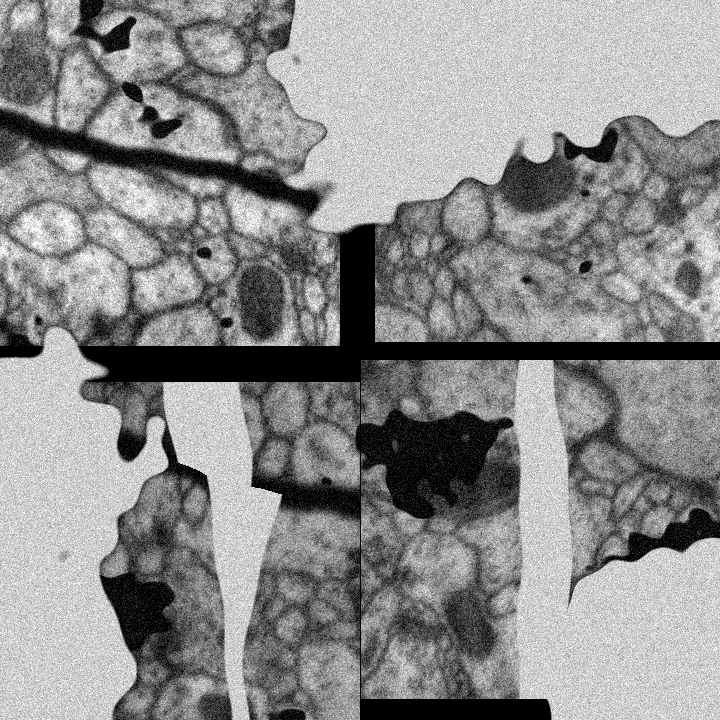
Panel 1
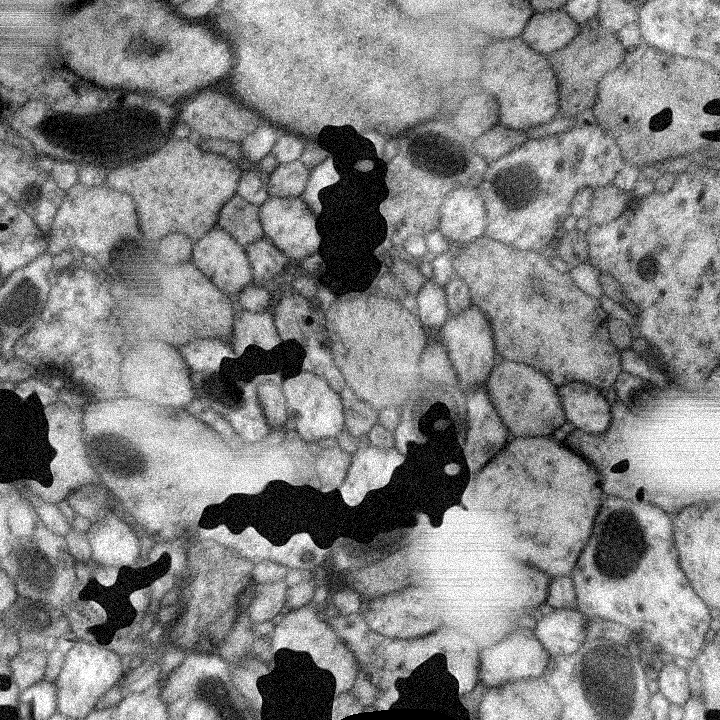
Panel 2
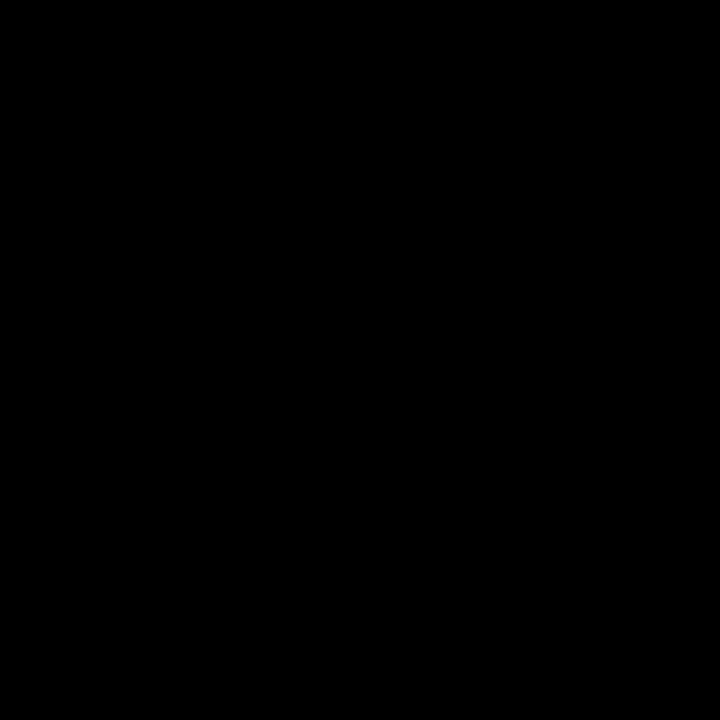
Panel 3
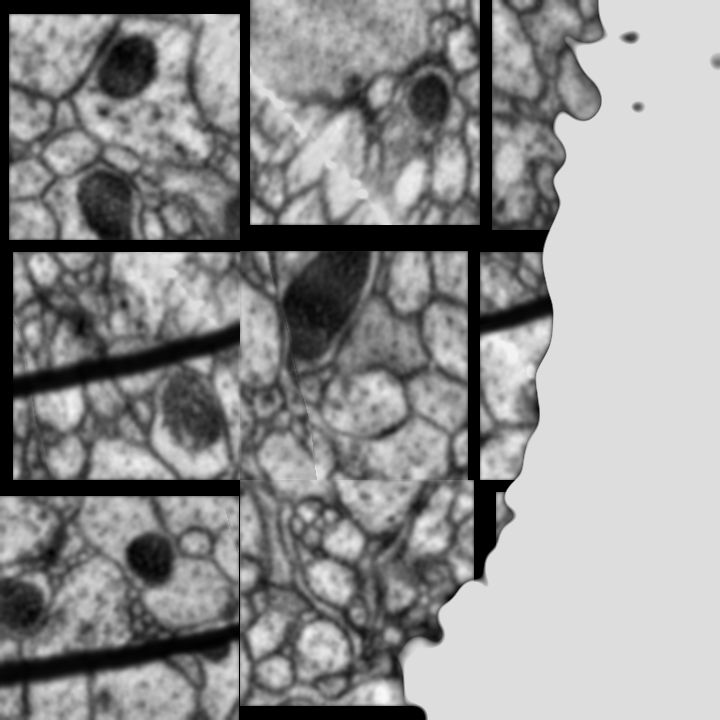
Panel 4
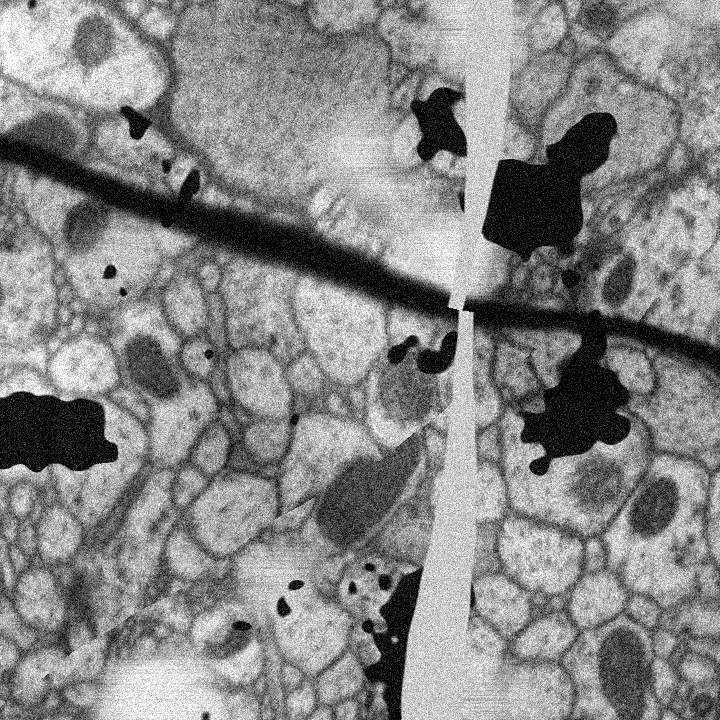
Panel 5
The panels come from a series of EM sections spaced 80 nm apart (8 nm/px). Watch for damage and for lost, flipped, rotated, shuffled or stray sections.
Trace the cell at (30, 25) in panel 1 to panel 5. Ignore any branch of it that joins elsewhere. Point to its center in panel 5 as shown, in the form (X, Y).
(411, 328)

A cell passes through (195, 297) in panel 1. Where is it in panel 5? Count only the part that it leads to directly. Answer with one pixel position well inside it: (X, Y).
(546, 639)

